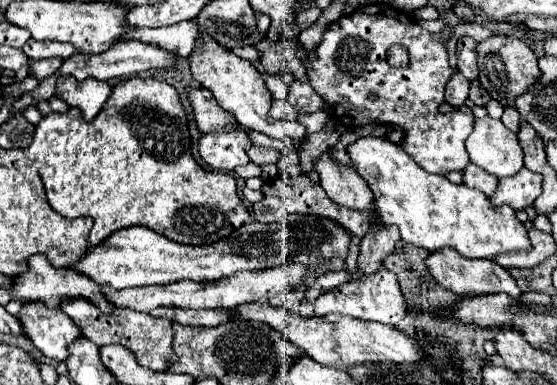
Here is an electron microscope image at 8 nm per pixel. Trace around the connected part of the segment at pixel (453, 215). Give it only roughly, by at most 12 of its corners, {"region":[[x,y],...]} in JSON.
{"region":[[388,138],[348,146],[378,216],[428,252],[532,248],[512,208],[424,172]]}

